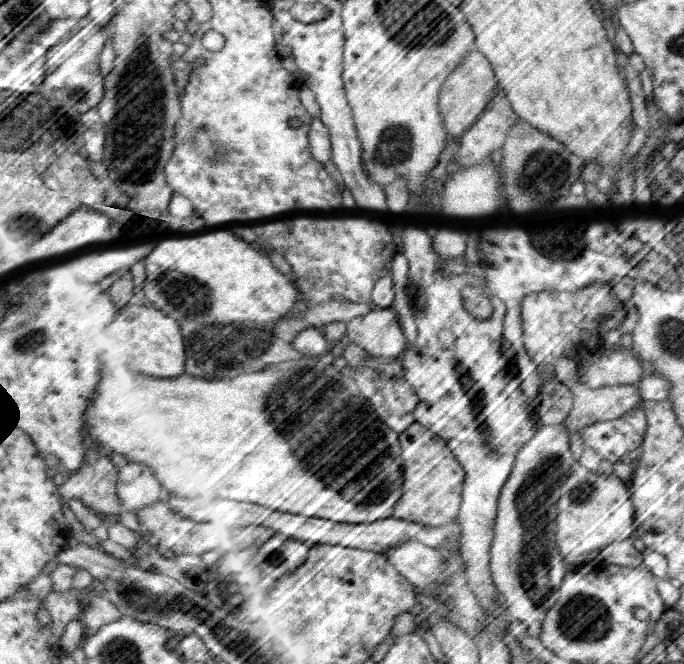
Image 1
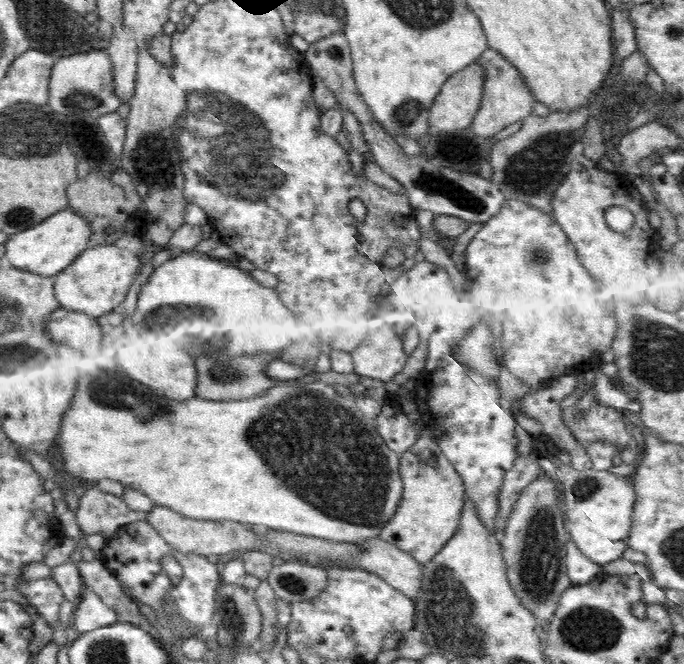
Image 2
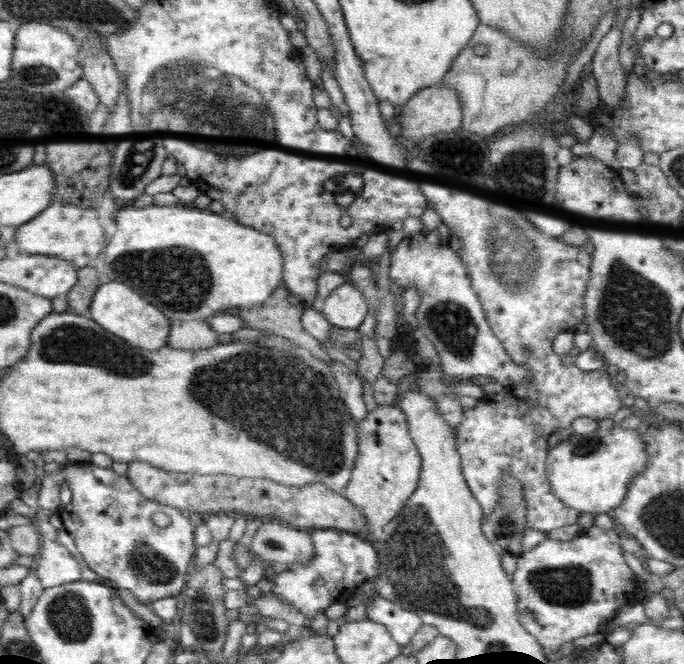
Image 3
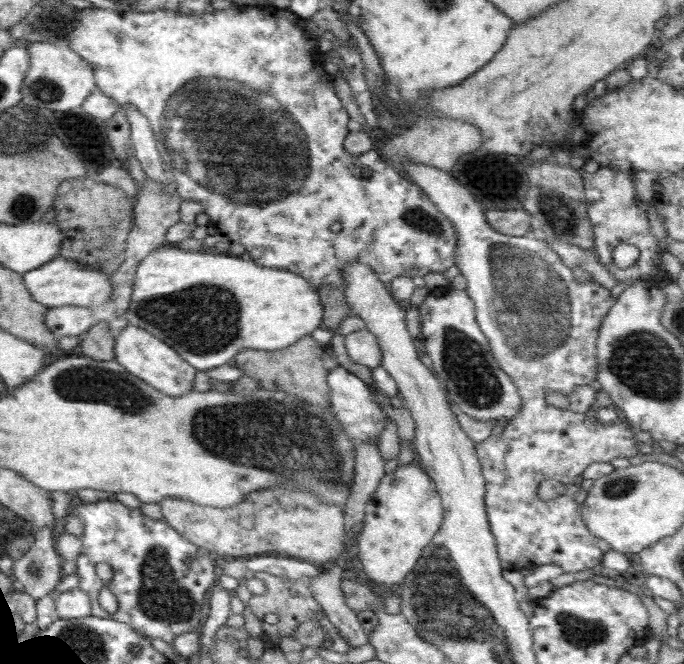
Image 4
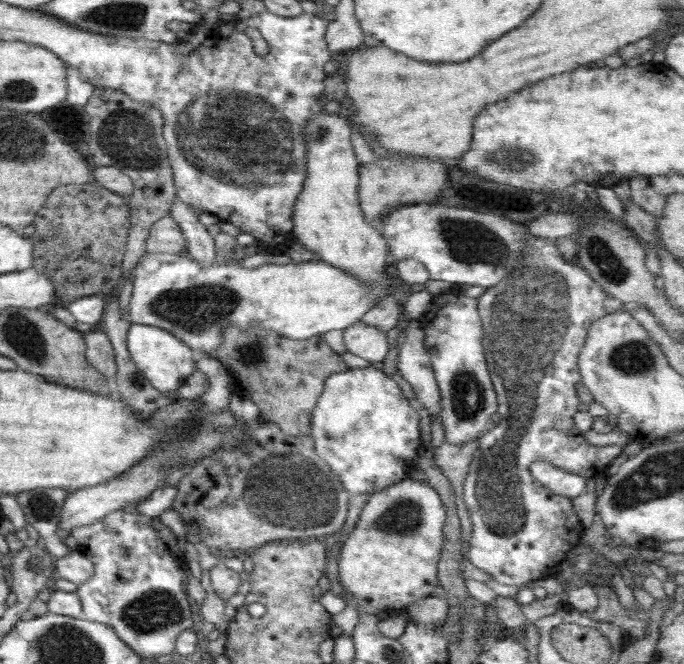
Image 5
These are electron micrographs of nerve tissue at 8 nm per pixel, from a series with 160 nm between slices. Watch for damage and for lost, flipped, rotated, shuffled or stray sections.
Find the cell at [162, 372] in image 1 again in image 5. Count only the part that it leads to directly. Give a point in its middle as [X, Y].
[168, 362]

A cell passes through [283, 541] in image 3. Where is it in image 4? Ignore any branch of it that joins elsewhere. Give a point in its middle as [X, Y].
[327, 589]

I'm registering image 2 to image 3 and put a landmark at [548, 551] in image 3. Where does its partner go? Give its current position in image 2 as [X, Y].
[581, 598]

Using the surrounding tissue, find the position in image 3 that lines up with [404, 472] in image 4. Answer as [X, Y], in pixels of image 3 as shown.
[384, 433]

